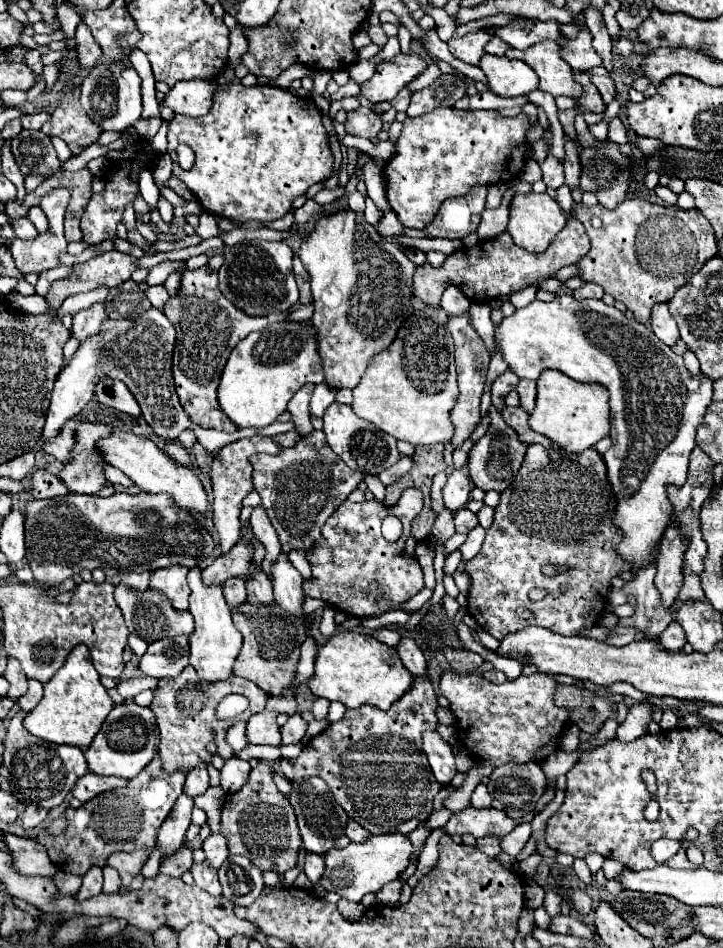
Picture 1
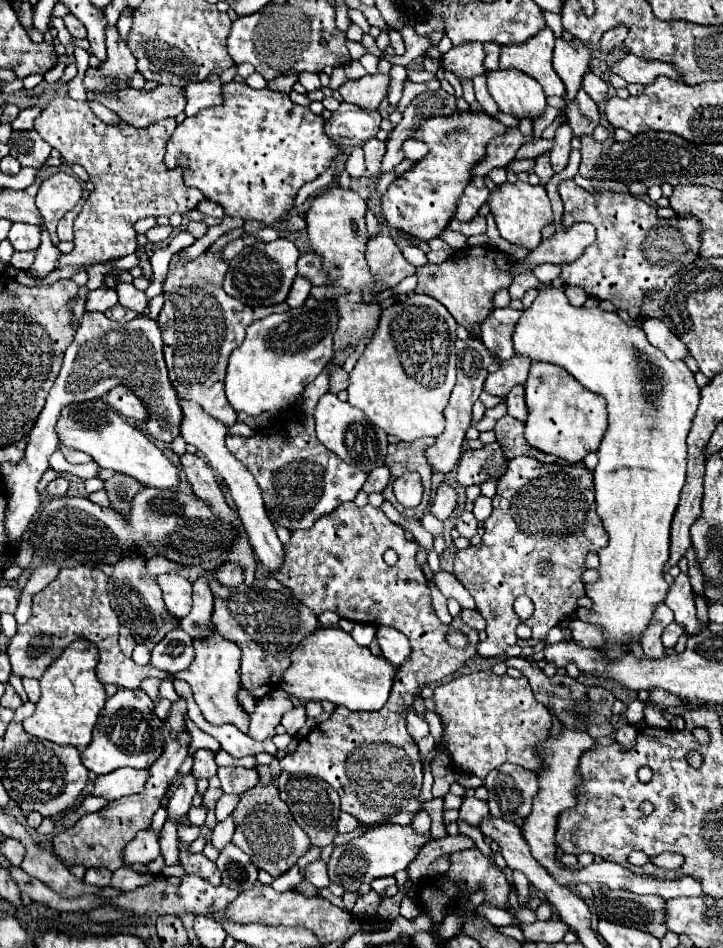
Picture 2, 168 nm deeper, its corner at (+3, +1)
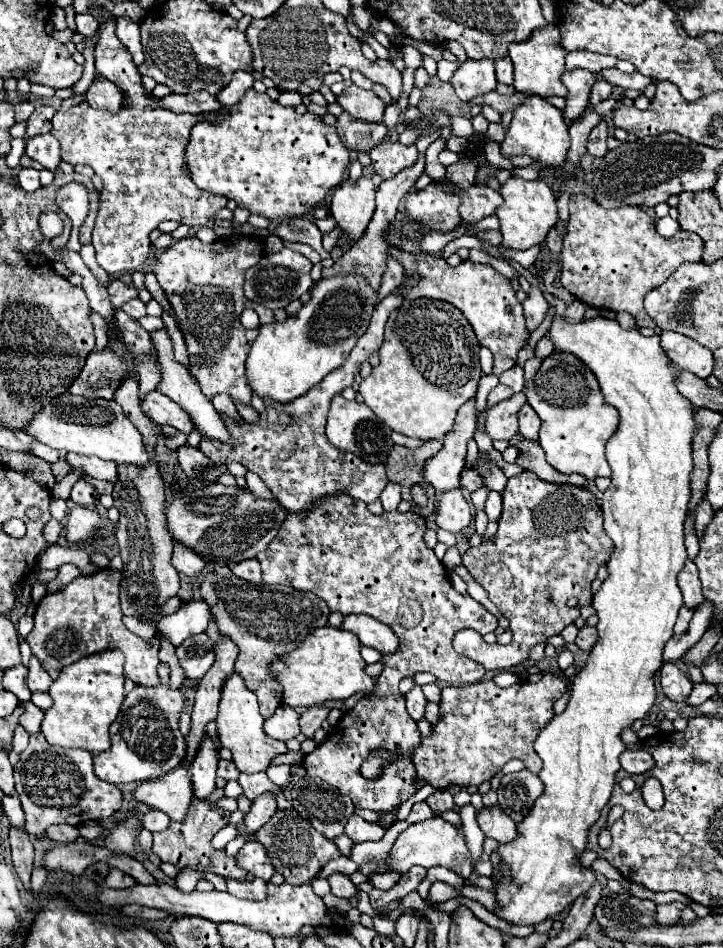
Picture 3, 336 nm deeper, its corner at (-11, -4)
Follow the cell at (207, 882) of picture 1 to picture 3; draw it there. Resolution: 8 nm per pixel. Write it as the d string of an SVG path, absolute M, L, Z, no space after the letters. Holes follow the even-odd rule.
M216 788L206 800L192 800L190 808L188 808L188 818L186 822L172 822L164 832L156 832L154 834L154 846L152 852L162 860L162 862L172 862L178 870L182 870L184 866L190 866L194 870L200 872L214 872L220 874L224 878L232 878L232 880L244 880L246 874L244 870L240 870L234 862L234 858L228 858L224 852L218 852L212 848L210 840L212 836L224 828L228 824L228 812L218 808L216 802L224 798L224 790Z

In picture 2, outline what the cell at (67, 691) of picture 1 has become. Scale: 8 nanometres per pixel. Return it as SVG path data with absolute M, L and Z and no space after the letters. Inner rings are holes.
M74 641L64 653L46 669L40 679L40 701L36 703L34 715L24 721L24 729L40 739L52 741L56 745L74 745L84 749L92 741L92 729L106 703L104 685L96 677L98 647L90 641Z

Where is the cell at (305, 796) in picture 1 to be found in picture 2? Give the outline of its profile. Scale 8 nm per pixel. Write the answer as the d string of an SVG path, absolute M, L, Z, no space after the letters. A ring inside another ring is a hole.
M282 771L278 777L278 791L280 799L290 807L290 813L294 815L296 823L308 833L312 845L318 847L330 845L336 835L336 823L340 813L338 793L318 777L306 777L302 773L286 773L286 771Z

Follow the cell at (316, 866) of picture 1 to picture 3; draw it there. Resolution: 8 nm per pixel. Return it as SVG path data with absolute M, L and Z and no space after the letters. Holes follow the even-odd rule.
M332 874L328 882L332 886L332 894L338 898L352 898L356 894L356 886L350 882L346 874Z

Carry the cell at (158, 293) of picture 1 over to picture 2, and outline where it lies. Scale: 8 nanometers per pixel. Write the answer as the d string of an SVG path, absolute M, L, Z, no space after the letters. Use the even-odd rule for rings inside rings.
M120 283L116 287L116 293L118 293L118 303L126 309L132 309L136 313L144 313L144 309L148 307L148 299L146 299L146 293L144 291L138 291L134 285L130 283Z

